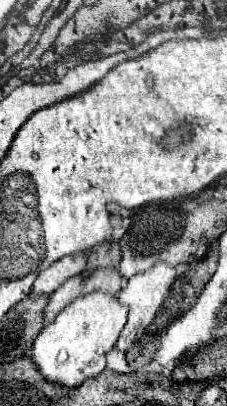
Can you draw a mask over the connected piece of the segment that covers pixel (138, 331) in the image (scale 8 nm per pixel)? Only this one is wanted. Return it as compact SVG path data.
M156 264L154 268L142 272L142 274L138 274L138 276L134 276L130 282L126 282L126 286L124 286L124 288L120 290L120 294L118 294L118 300L120 300L122 304L128 304L128 308L130 308L130 312L128 312L128 322L126 322L126 326L122 328L122 334L120 334L118 342L116 342L116 348L118 348L120 352L130 350L132 344L134 344L134 342L144 334L144 330L152 324L156 312L162 308L164 298L170 294L170 288L172 288L174 280L176 280L176 270L174 270L174 268L170 268L168 264Z

